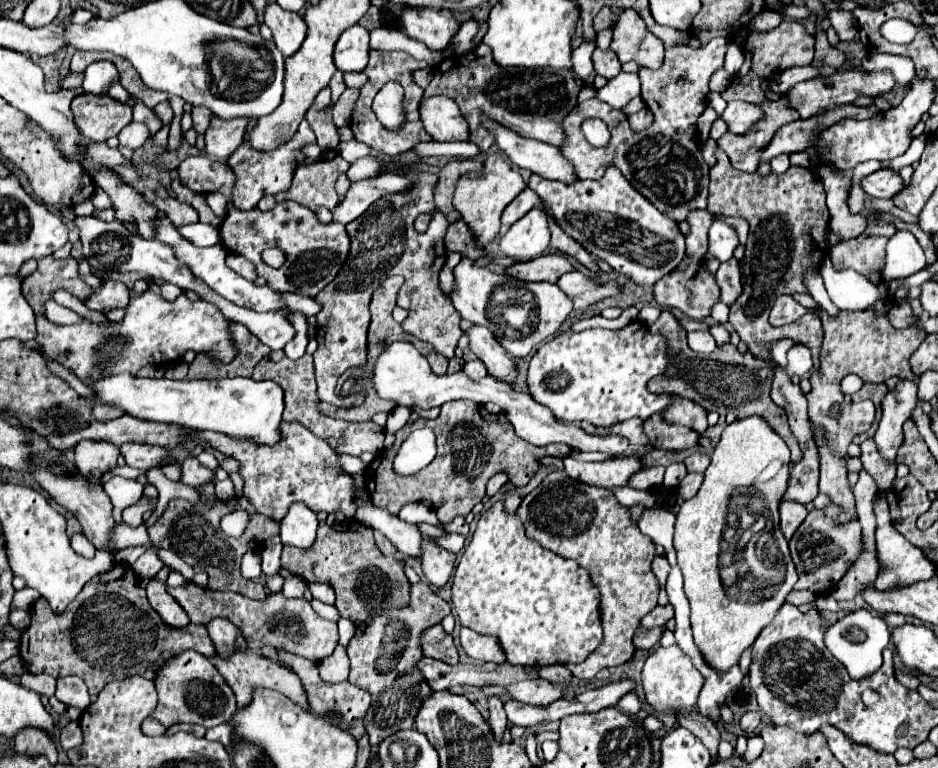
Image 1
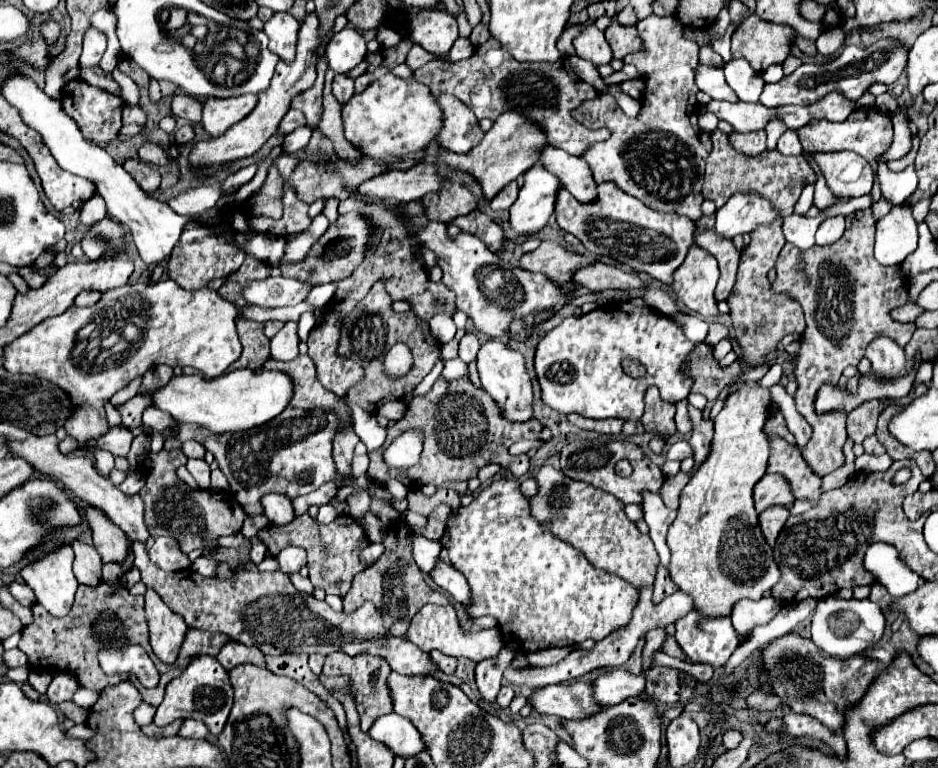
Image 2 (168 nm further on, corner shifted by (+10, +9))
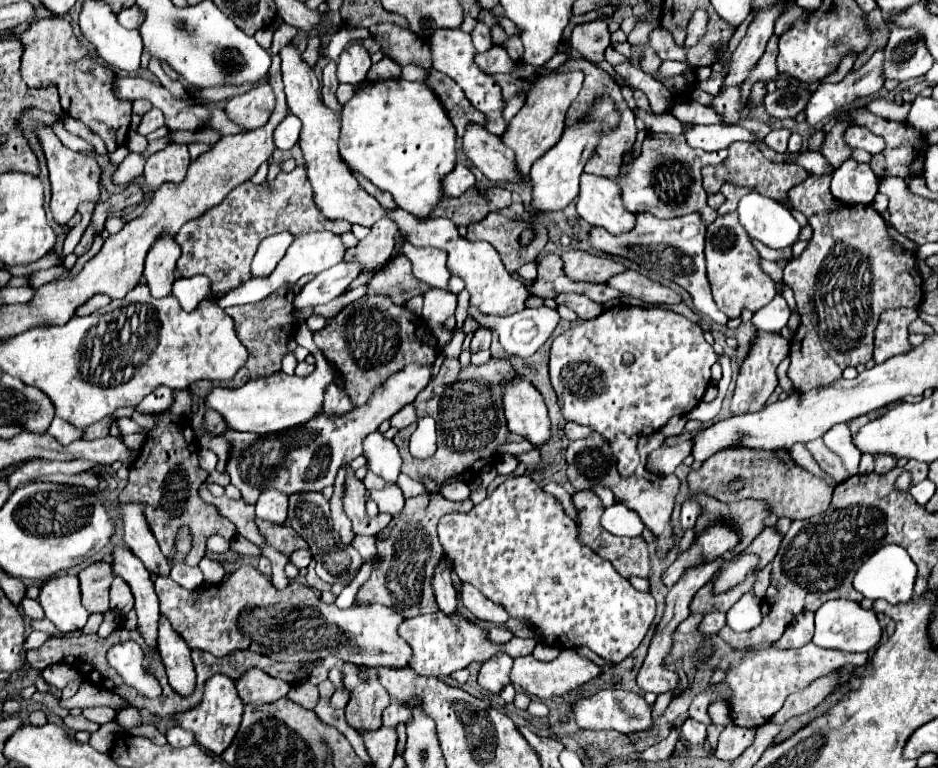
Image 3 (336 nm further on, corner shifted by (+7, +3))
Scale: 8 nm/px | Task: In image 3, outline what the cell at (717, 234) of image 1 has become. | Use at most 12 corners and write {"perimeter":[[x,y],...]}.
{"perimeter":[[756,192],[736,212],[748,236],[792,246],[802,230],[782,204]]}

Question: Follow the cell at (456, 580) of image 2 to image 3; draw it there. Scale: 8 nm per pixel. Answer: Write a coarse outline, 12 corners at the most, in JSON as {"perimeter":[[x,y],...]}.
{"perimeter":[[460,582],[458,596],[474,618],[502,626],[508,612]]}

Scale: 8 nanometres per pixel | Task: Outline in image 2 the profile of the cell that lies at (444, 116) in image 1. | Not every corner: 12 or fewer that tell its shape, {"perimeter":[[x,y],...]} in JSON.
{"perimeter":[[441,94],[443,148],[467,154],[483,138],[475,114],[455,96]]}

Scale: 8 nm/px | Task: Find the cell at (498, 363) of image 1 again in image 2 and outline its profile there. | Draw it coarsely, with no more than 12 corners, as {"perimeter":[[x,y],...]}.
{"perimeter":[[487,340],[477,354],[483,388],[511,422],[533,418],[525,358]]}

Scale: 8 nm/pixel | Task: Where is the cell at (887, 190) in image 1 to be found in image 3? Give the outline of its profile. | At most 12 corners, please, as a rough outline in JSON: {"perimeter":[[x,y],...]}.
{"perimeter":[[846,160],[830,190],[840,202],[870,204],[880,178]]}

